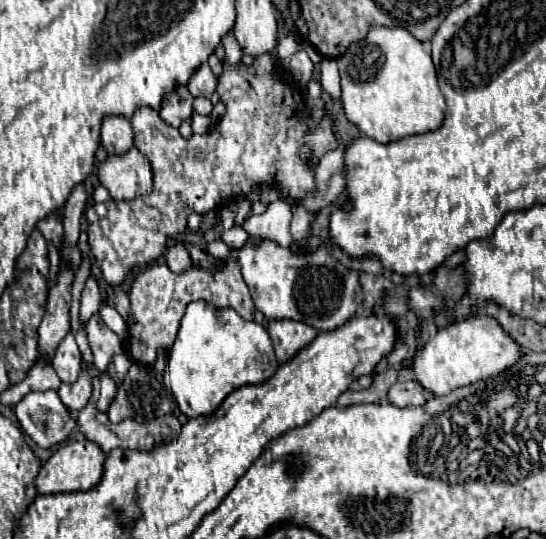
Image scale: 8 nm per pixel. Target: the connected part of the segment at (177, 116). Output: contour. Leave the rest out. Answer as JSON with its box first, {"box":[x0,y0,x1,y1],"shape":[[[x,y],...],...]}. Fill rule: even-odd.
{"box":[158,85,194,127],"shape":[[[180,85],[162,99],[158,113],[172,127],[180,127],[180,123],[192,115],[192,101],[194,97],[190,95],[188,87]]]}

